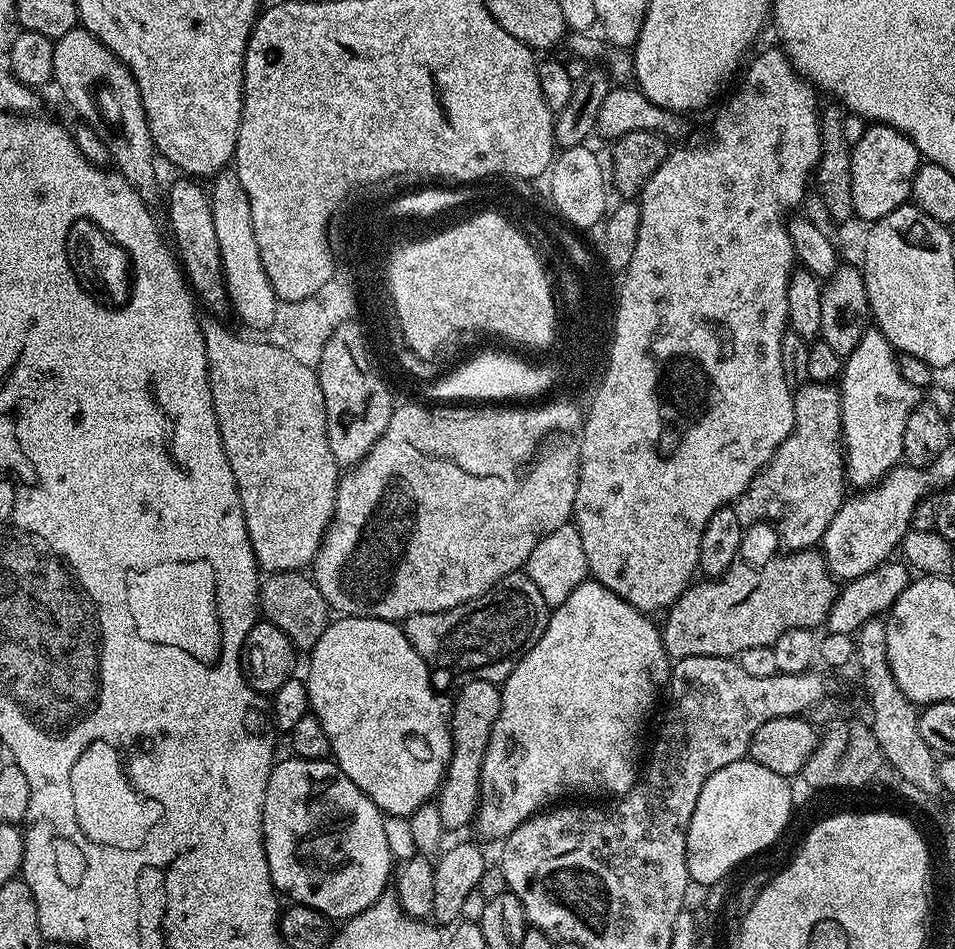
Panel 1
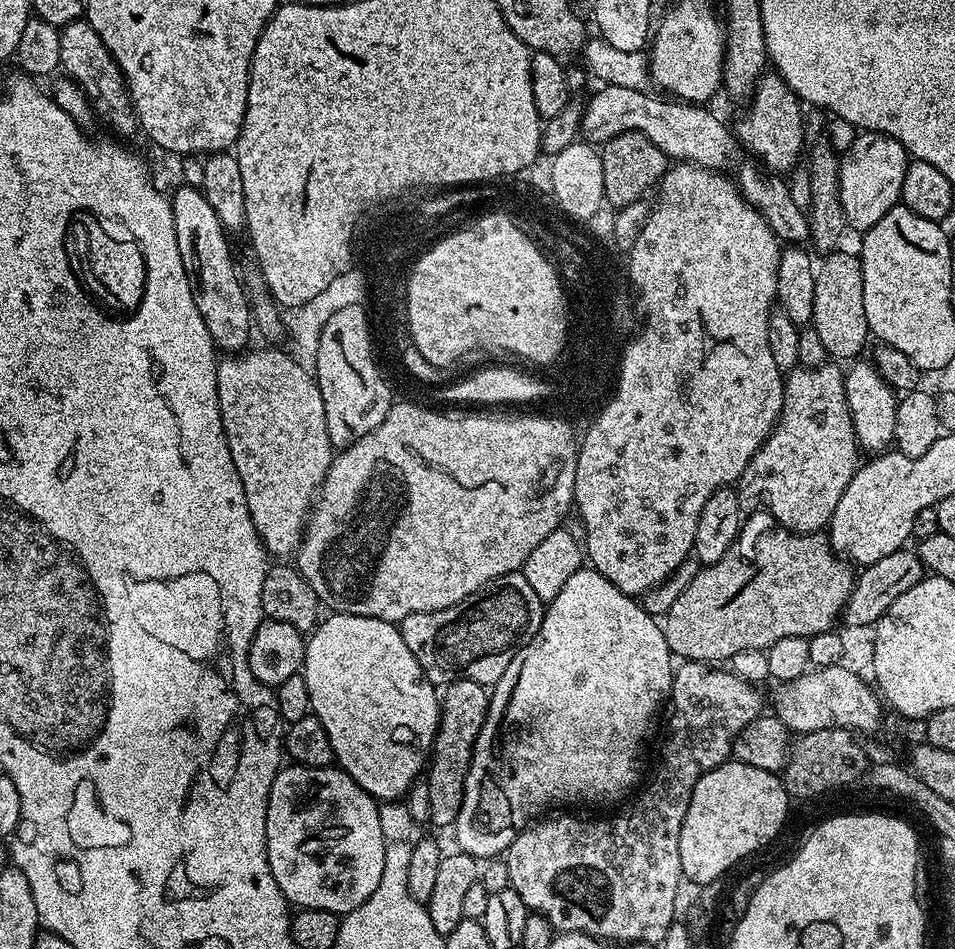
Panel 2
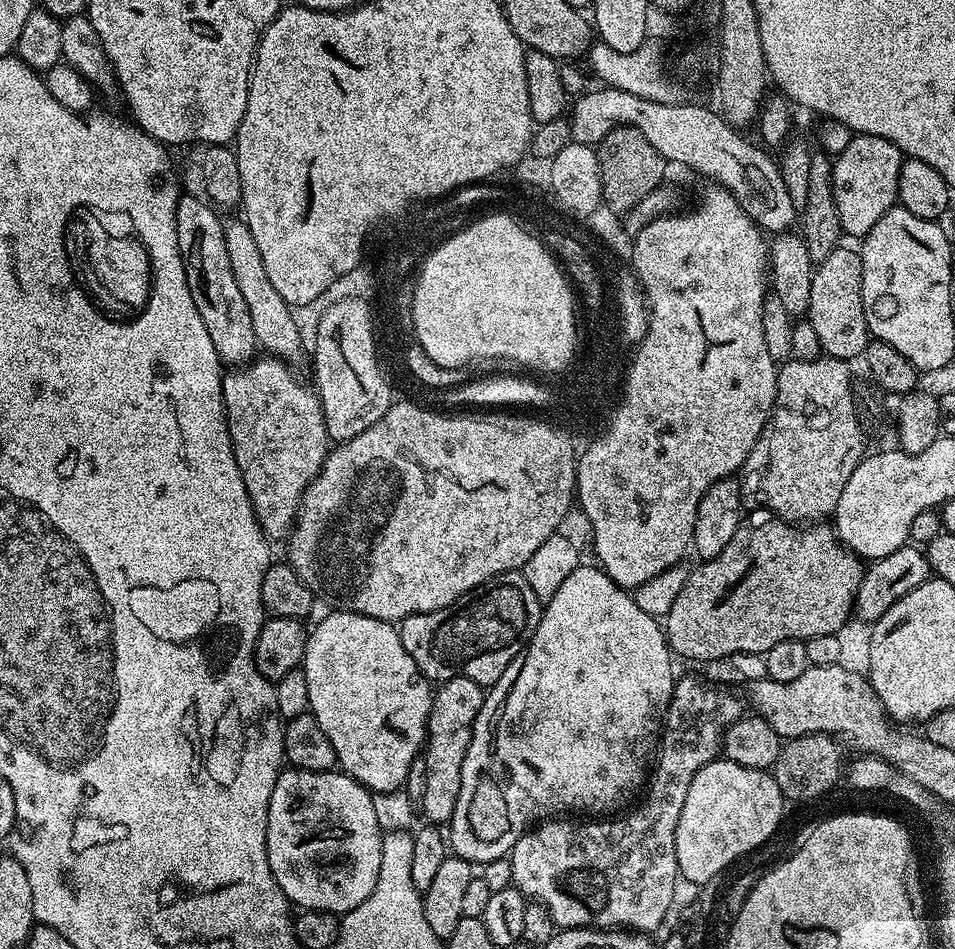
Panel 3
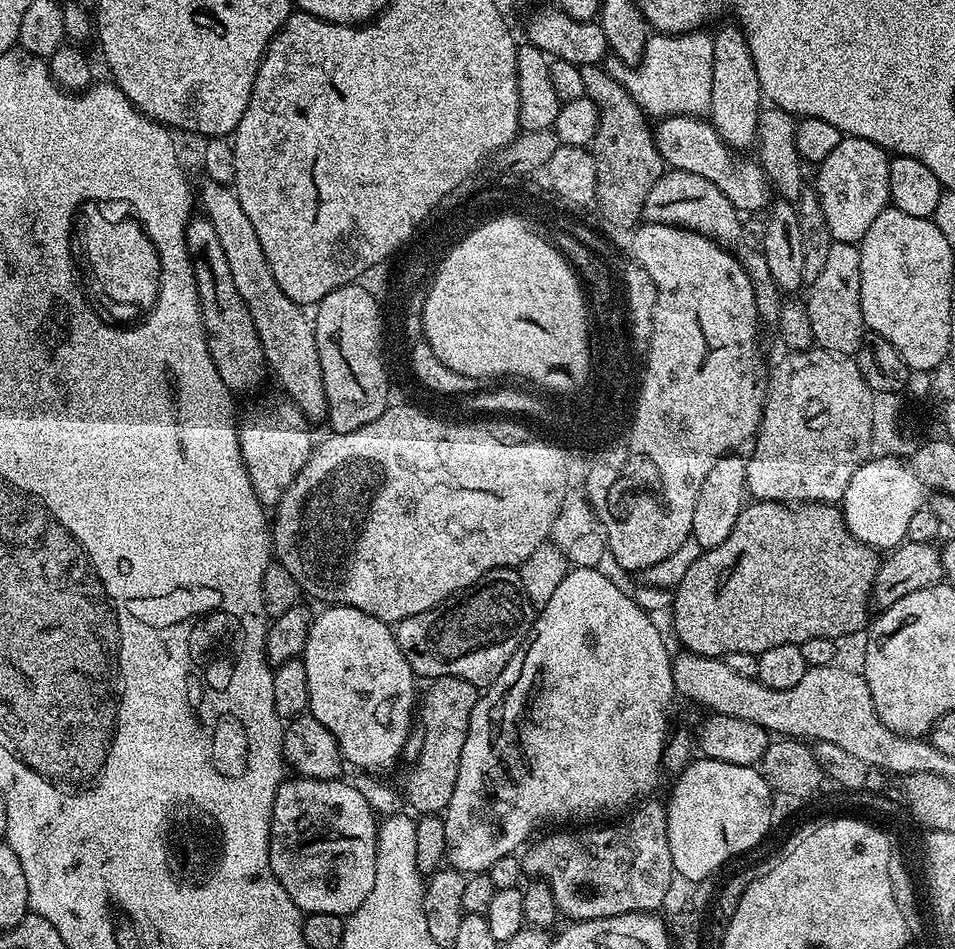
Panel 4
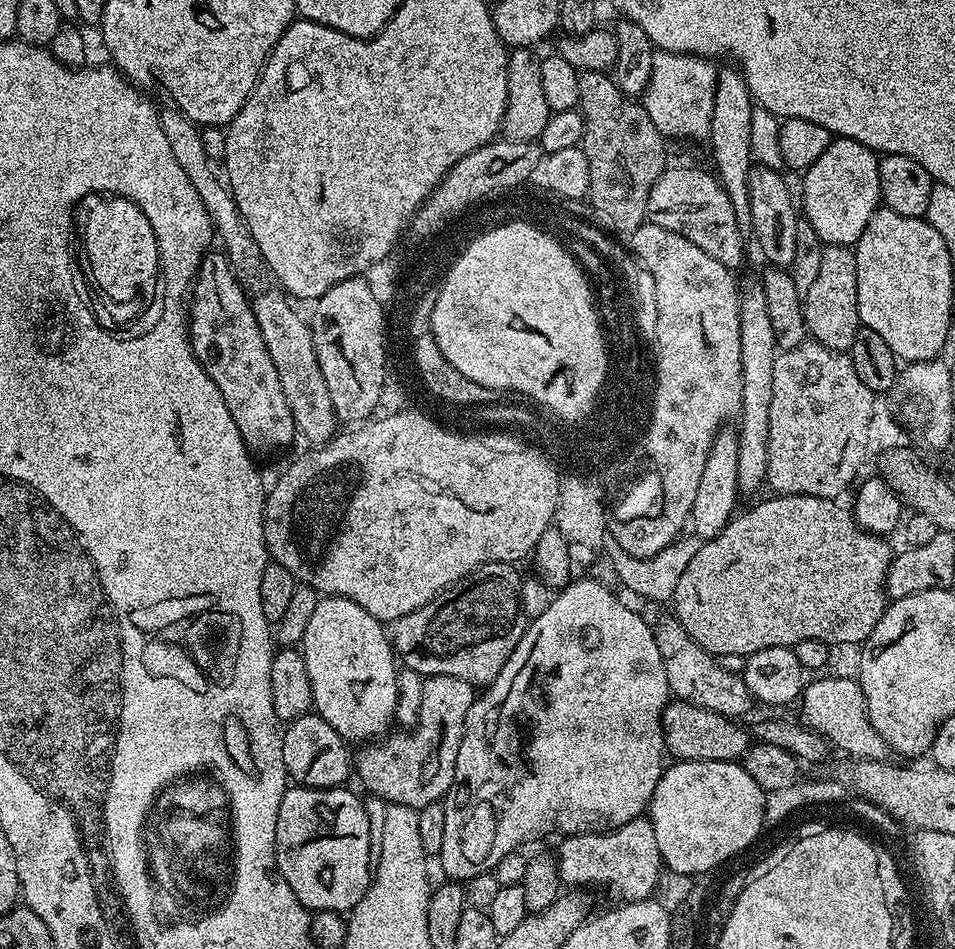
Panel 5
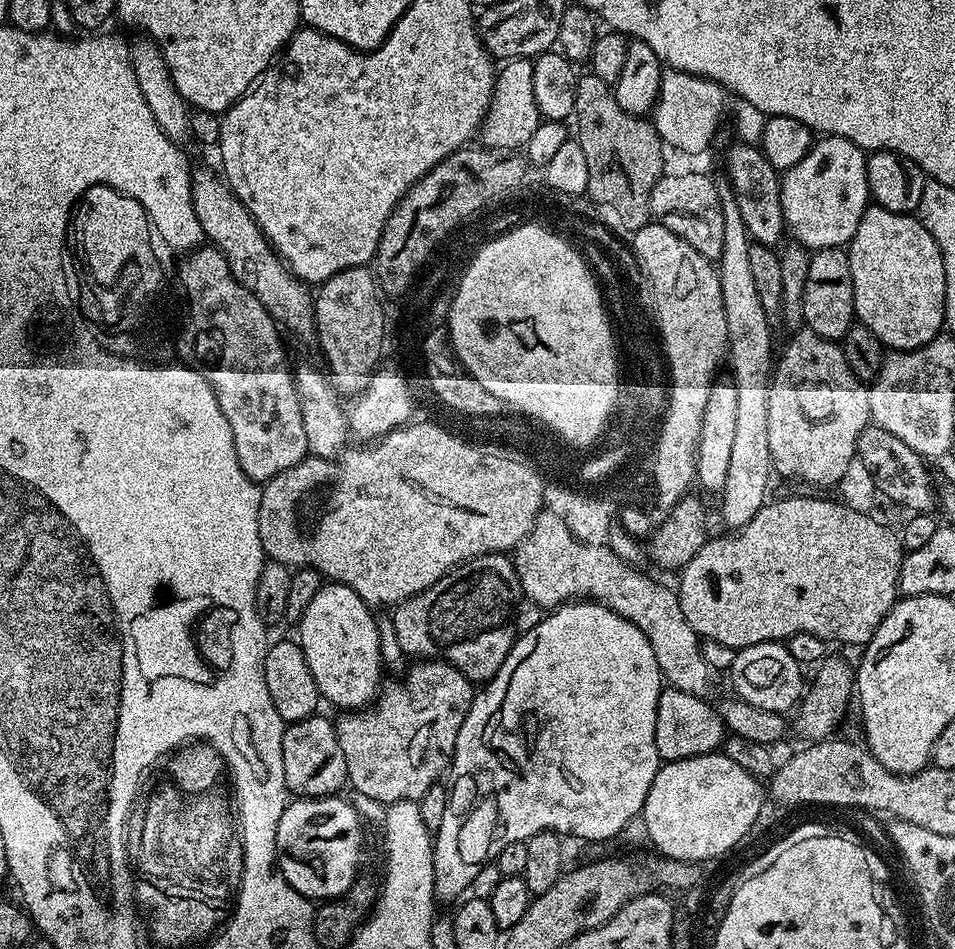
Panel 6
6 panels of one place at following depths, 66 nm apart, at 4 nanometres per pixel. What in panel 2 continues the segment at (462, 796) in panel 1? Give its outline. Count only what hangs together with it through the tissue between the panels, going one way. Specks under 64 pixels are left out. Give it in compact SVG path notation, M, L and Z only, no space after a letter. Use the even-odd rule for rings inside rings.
M453 680L442 696L440 727L436 729L434 747L430 752L430 763L426 768L426 779L430 788L430 821L440 828L451 829L462 806L464 779L470 766L474 742L482 730L482 722L488 713L489 689L478 682Z

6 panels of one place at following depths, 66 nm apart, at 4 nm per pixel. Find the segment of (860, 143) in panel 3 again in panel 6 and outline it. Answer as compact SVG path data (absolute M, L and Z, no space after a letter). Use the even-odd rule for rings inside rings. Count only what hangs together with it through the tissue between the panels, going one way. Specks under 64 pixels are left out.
M824 136L789 172L780 177L784 226L797 245L809 250L847 245L858 230L862 214L870 207L865 149L841 136Z

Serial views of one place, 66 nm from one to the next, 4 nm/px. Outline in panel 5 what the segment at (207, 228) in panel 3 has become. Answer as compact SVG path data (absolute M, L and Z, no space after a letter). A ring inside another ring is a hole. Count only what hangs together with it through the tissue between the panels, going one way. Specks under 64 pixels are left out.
M220 250L209 251L200 264L200 273L196 275L194 285L194 295L190 300L192 349L195 350L200 365L208 371L214 386L222 390L222 398L226 398L230 418L234 418L234 426L238 426L248 451L253 454L276 452L279 448L290 447L292 439L297 439L298 431L295 420L291 416L291 410L287 406L286 396L282 392L282 386L279 385L278 371L274 368L270 351L266 348L262 332L252 313L249 293L244 293L240 287L242 287L241 281L229 264L227 255Z

